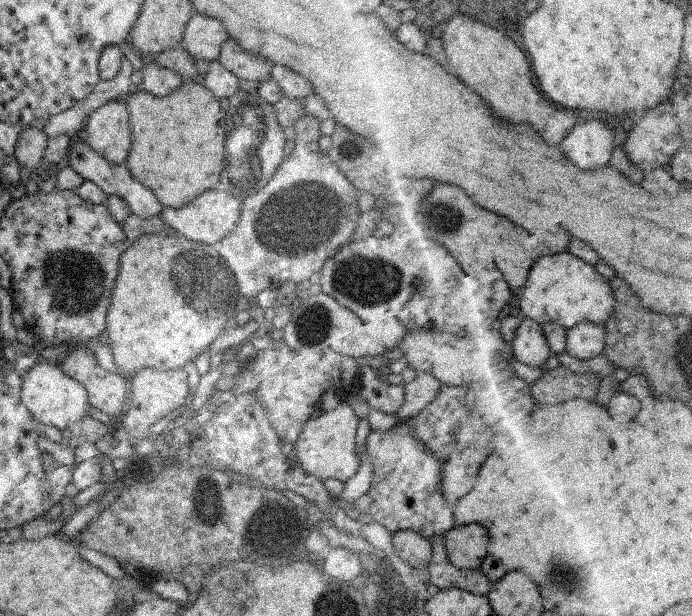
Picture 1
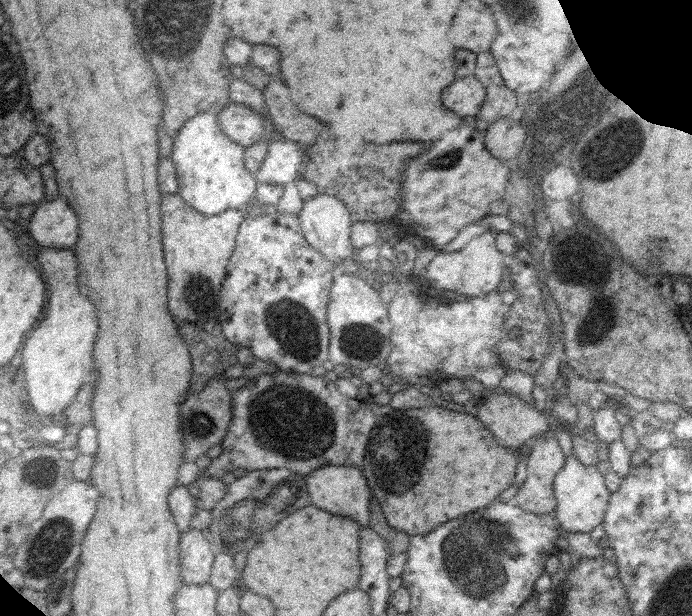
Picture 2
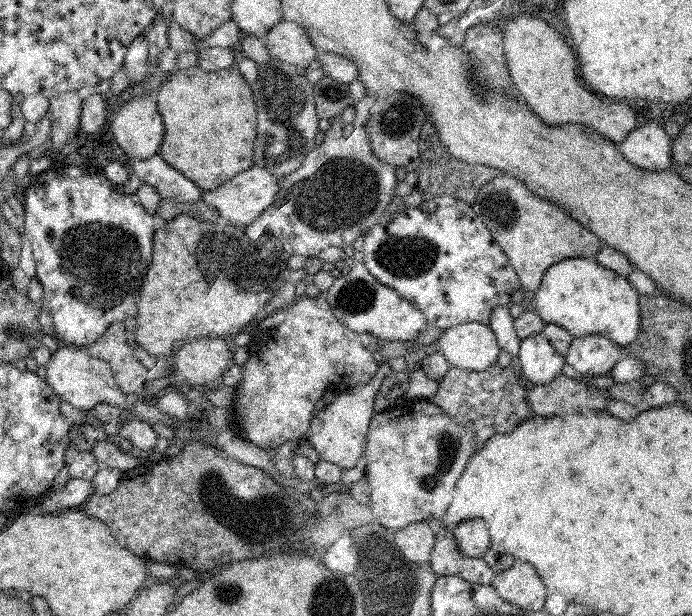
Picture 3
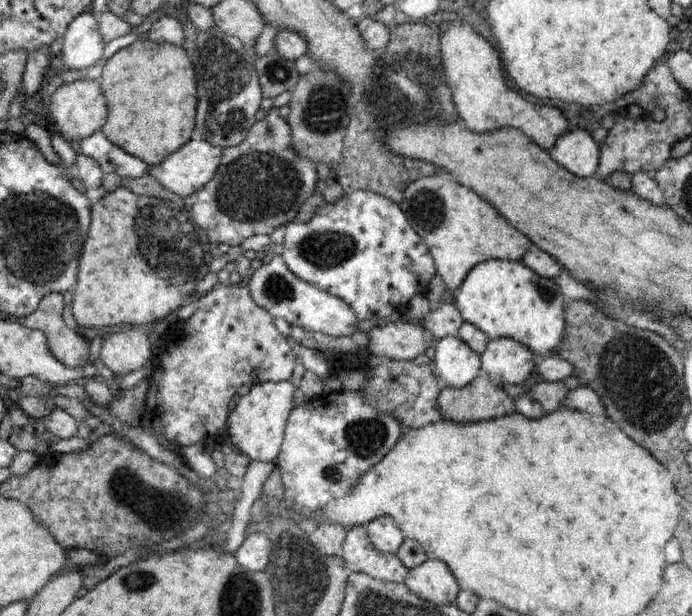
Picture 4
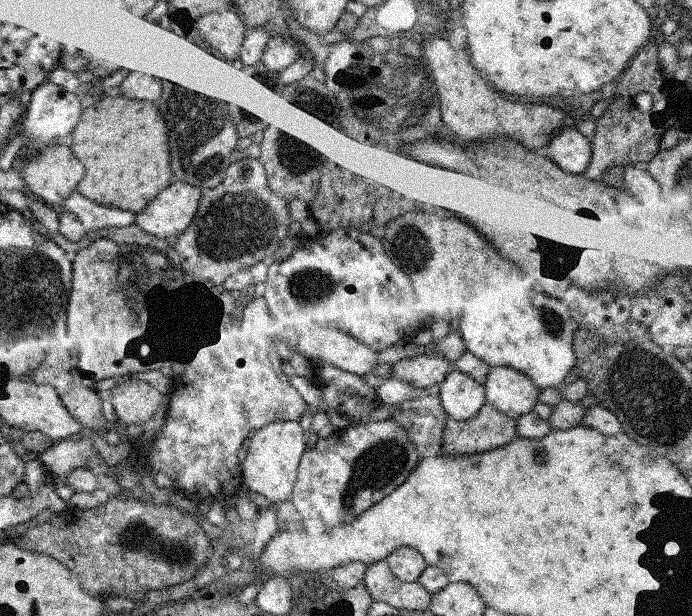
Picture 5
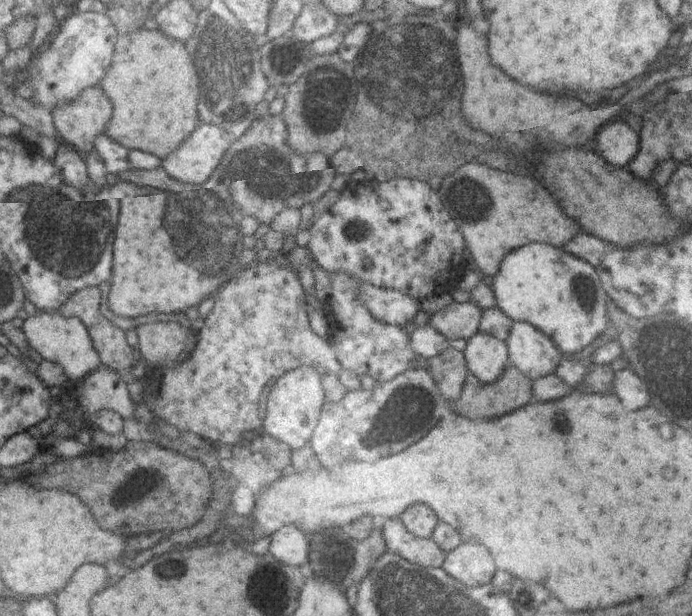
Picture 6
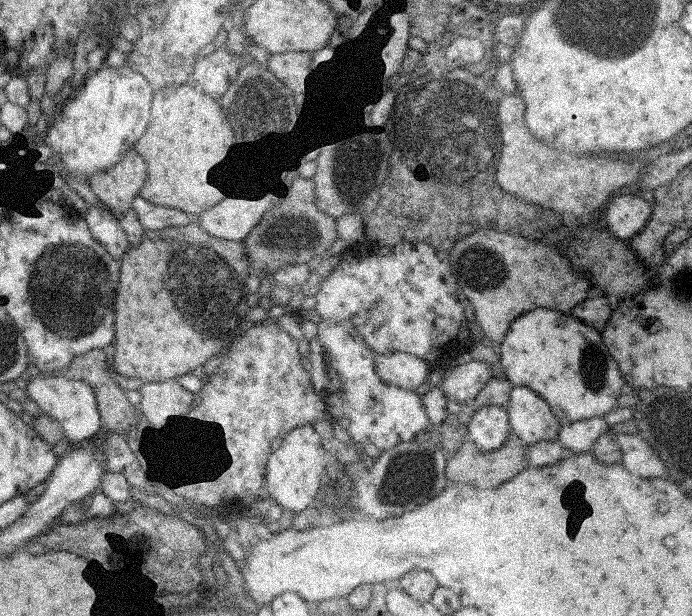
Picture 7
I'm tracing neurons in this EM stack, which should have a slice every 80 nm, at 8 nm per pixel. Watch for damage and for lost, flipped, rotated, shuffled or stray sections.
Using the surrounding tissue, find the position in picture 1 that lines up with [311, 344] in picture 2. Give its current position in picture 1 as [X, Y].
[343, 285]

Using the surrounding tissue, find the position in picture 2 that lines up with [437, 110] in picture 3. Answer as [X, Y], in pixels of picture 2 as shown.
[165, 402]

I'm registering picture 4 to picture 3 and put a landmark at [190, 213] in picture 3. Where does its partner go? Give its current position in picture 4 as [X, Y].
[131, 186]

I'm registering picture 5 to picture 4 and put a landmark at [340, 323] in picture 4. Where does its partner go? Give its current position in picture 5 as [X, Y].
[348, 358]

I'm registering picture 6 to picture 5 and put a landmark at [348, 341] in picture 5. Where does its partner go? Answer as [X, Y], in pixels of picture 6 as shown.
[379, 291]

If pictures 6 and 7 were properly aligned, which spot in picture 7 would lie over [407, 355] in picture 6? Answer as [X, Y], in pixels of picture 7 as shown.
[412, 418]

